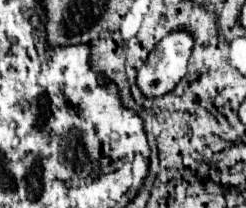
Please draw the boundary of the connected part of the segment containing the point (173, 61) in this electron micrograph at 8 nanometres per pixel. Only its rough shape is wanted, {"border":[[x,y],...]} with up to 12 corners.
{"border":[[164,36],[138,70],[146,96],[164,96],[184,78],[194,36]]}

